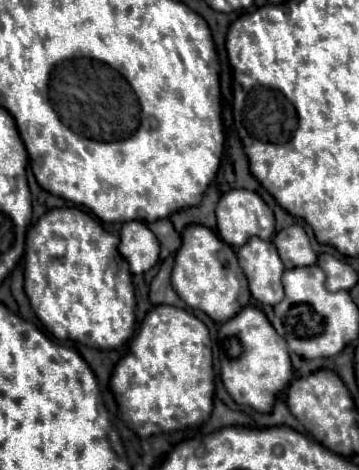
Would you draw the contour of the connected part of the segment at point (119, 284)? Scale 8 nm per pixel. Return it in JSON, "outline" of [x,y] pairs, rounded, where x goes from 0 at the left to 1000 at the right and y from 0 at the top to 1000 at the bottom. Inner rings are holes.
{"outline":[[[153,443],[153,447],[136,447],[131,455],[120,455],[103,477],[81,489],[81,502],[75,502],[75,532],[70,532],[70,626],[81,634],[81,647],[92,655],[92,664],[103,668],[103,677],[120,685],[120,694],[153,715],[153,719],[170,719],[170,723],[209,723],[220,732],[237,732],[237,736],[253,736],[253,740],[287,740],[287,745],[309,745],[309,740],[337,740],[348,736],[365,715],[376,711],[376,621],[370,621],[370,600],[365,600],[365,579],[359,579],[359,562],[348,562],[348,549],[331,540],[326,532],[326,519],[331,519],[331,506],[292,494],[287,481],[259,464],[248,460],[242,451],[220,447],[220,443]]]}

